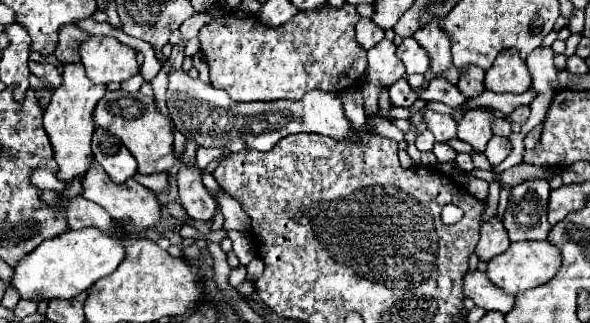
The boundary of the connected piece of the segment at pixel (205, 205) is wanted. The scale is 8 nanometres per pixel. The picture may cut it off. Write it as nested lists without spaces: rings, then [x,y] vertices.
[[[197,164],[187,170],[187,166],[181,166],[177,174],[177,186],[179,186],[179,200],[193,220],[203,220],[211,222],[215,216],[215,200],[207,194],[207,188],[201,182],[201,174],[195,174]]]

